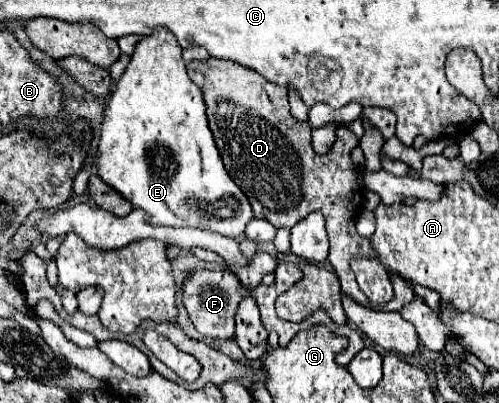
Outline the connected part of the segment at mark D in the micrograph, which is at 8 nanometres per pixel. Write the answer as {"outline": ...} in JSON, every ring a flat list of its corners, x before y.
{"outline":[[221,58,193,60,187,64,187,72,203,92,209,128,215,136,215,144,221,152,225,168,249,198,255,218,269,220,277,228,291,228,297,220,311,214,313,210,323,212,331,244,329,262,339,276,341,294,349,296,365,308,387,312,399,312,405,304,409,304,415,298,413,284,401,276,391,276,395,290,391,302,383,306,369,304,365,294,359,290,349,266,351,258,355,256,373,256,369,240,361,238,355,230,355,214,361,202,361,198,355,198,361,188,357,188,357,166,351,162,351,150,359,144,355,134,347,126,339,126,329,152,317,154,311,146,309,122,297,122,289,114,285,86,275,86,259,72]]}

